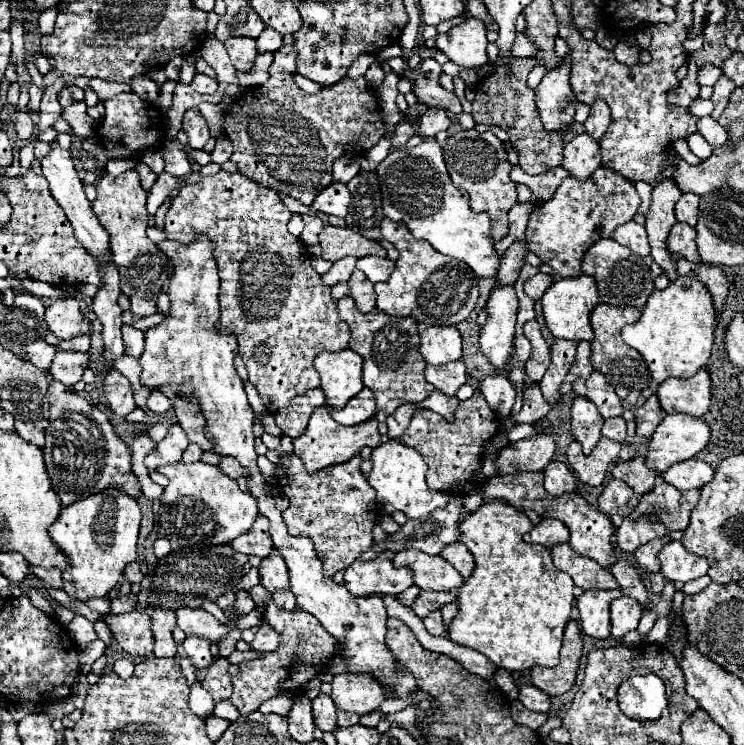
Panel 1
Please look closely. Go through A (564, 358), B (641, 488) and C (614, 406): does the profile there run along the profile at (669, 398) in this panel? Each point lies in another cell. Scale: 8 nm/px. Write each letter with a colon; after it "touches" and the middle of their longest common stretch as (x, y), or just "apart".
A: apart
B: apart
C: apart

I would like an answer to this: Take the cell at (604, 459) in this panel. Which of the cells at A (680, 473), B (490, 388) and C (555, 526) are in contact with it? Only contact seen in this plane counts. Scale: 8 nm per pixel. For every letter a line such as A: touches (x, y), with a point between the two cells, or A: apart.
A: apart
B: apart
C: apart

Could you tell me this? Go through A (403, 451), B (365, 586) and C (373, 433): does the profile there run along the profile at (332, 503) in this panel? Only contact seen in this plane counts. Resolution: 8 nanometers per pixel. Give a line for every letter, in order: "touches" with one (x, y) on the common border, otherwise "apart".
A: touches (375, 494)
B: touches (351, 562)
C: touches (324, 467)

